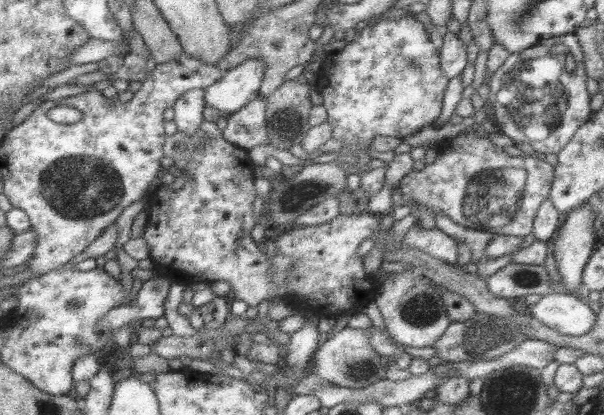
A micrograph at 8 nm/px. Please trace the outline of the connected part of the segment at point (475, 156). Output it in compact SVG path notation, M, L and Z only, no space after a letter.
M474 133L459 134L455 138L447 138L437 144L438 154L435 161L420 171L411 170L400 181L400 189L404 197L413 198L417 203L425 205L432 213L443 212L462 227L477 229L493 235L515 235L525 237L532 233L533 223L541 203L550 197L551 184L554 178L554 167L547 160L529 155L511 156L503 148L493 144L489 134L479 137Z

